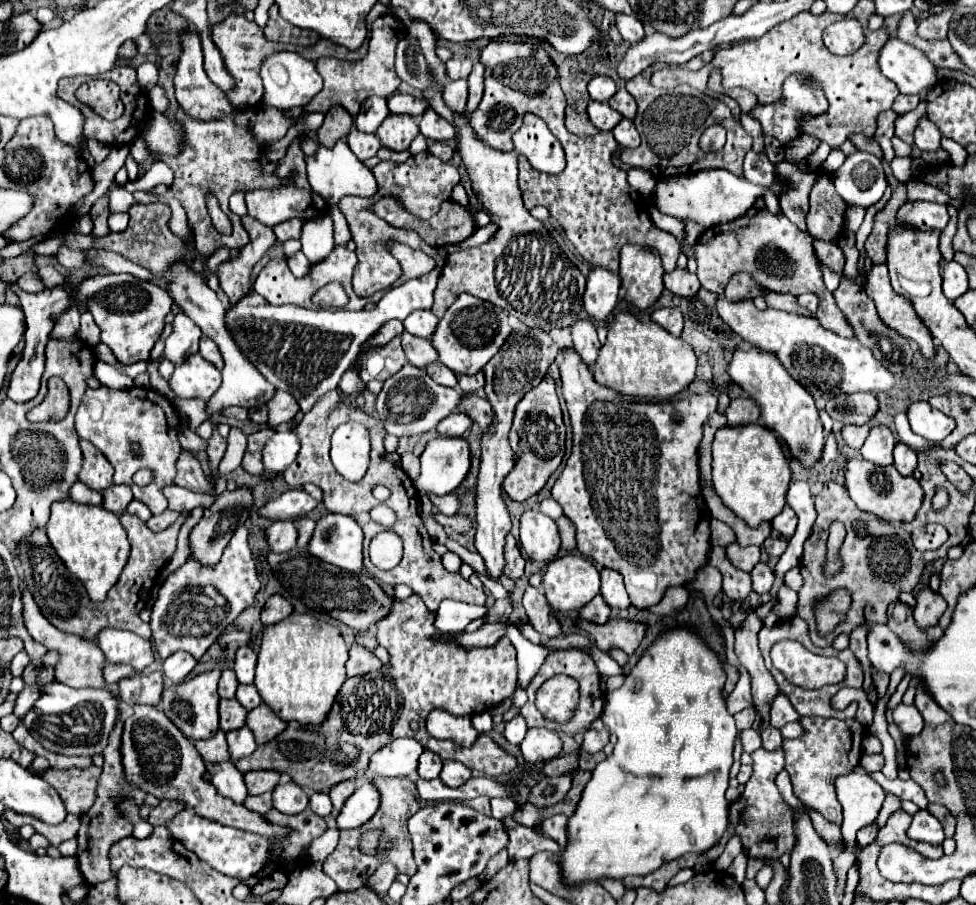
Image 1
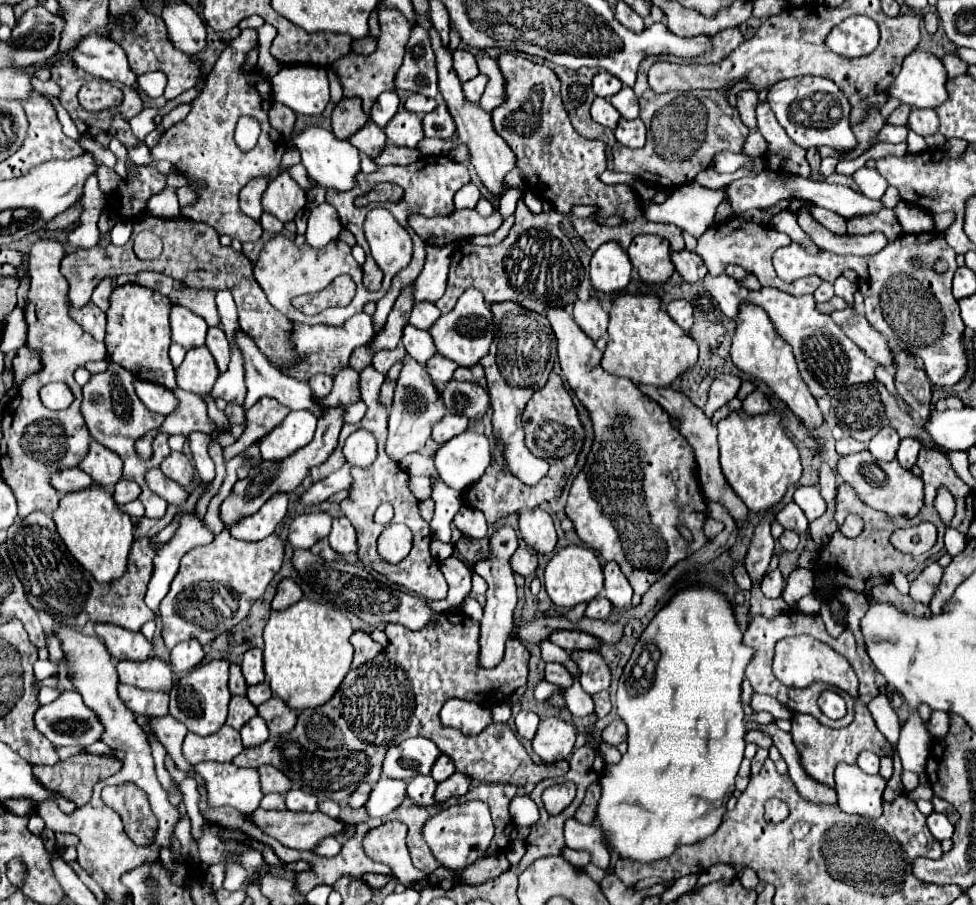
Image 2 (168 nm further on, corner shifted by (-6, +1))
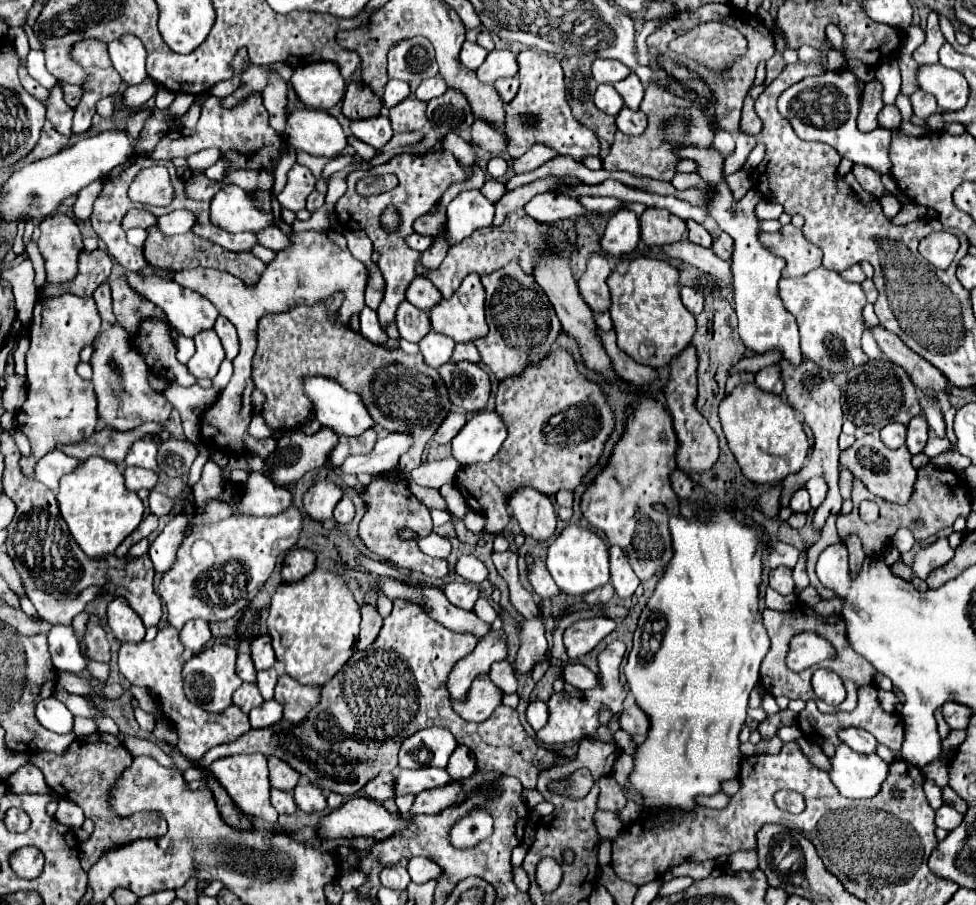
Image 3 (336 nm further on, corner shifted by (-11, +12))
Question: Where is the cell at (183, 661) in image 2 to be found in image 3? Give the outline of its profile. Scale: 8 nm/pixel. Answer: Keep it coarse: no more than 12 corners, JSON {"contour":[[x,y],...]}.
{"contour":[[191,620],[179,632],[187,650],[197,654],[211,640],[205,620]]}

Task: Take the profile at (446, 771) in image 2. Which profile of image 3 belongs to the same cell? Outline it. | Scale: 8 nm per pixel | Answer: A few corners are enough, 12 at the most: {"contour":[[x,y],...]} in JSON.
{"contour":[[457,746],[447,772],[453,780],[475,772],[475,758],[467,746]]}

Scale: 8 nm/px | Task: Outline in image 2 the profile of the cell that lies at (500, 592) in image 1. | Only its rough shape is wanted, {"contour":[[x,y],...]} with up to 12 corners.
{"contour":[[436,481],[432,537],[450,543],[450,525],[462,507],[460,493]]}

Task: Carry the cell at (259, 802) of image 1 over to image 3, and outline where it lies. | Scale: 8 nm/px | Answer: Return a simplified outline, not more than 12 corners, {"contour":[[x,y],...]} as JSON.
{"contour":[[271,788],[271,804],[279,814],[297,810],[293,794]]}

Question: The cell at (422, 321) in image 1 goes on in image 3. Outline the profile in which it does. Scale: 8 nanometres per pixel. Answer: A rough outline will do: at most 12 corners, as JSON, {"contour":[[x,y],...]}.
{"contour":[[415,278],[407,302],[429,312],[441,302],[441,292],[429,278]]}

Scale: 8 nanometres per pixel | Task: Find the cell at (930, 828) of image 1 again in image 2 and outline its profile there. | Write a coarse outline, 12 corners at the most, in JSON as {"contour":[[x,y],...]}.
{"contour":[[942,813],[928,815],[928,829],[938,841],[952,839],[954,827]]}

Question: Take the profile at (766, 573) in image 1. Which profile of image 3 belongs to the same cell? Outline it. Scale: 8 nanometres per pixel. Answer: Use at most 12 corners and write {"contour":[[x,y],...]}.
{"contour":[[777,566],[769,572],[769,586],[791,594],[795,584],[791,568]]}

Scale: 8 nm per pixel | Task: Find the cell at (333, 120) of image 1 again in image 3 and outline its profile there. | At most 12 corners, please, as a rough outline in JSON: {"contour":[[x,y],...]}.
{"contour":[[351,82],[343,114],[355,122],[377,116],[381,98]]}

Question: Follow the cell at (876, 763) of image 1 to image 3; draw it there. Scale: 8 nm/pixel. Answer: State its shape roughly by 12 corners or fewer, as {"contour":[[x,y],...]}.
{"contour":[[847,728],[841,740],[859,754],[875,754],[877,740],[861,728]]}

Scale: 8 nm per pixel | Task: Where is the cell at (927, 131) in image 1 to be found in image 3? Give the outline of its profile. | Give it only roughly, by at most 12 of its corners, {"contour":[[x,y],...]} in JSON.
{"contour":[[917,90],[909,100],[915,116],[927,120],[937,112],[937,100]]}

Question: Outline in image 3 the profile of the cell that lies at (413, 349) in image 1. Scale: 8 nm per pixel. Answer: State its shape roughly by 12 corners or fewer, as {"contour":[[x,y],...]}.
{"contour":[[403,302],[395,324],[401,338],[419,342],[431,332],[427,312]]}

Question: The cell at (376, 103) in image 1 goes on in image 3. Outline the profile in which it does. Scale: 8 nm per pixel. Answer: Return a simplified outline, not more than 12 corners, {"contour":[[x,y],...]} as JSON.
{"contour":[[389,80],[383,94],[387,108],[409,96],[409,84]]}

